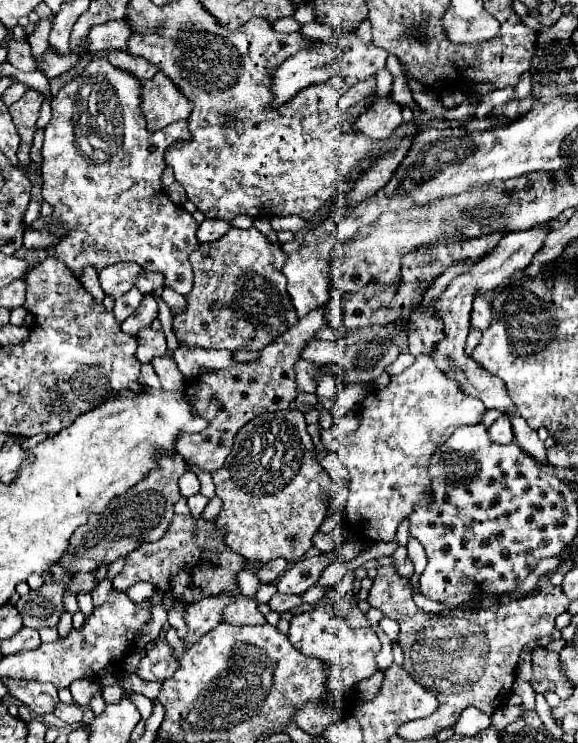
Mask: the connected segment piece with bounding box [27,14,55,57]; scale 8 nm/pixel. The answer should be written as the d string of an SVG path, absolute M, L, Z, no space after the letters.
M53 14L50 19L41 19L36 26L35 31L28 36L27 41L31 46L32 55L34 57L41 57L47 50L49 45L48 37L52 29L54 17L55 14Z

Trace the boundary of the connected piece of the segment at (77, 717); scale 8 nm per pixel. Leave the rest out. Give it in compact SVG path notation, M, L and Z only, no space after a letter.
M59 703L57 709L55 709L55 715L65 721L65 723L81 723L83 721L83 707L79 705L65 705L65 703Z

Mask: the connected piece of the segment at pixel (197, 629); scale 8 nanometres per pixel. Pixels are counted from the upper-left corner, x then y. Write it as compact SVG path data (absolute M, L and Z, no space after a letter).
M219 595L213 599L201 599L183 611L183 619L187 625L187 635L183 637L185 647L191 647L193 643L197 643L197 639L201 639L201 635L221 623L223 607L229 601L231 599L227 595Z

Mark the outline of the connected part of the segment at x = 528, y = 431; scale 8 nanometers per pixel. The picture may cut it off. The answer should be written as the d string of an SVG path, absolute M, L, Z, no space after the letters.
M509 415L511 419L511 425L513 425L513 435L515 435L515 441L519 443L519 447L529 453L533 459L537 461L545 461L545 447L543 447L543 441L537 437L537 431L531 429L525 419L521 419L521 415Z

